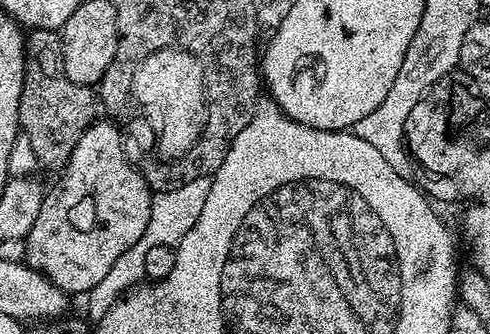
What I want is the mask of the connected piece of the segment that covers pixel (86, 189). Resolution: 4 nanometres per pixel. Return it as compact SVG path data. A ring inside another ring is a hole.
M105 119L95 120L90 128L84 131L84 135L80 135L80 143L76 143L76 151L72 151L70 162L66 168L61 170L58 182L54 185L54 190L47 192L42 198L42 206L40 207L40 215L36 215L36 223L32 223L32 231L26 236L26 256L25 264L35 269L40 275L44 275L56 287L60 287L67 295L74 293L89 294L92 287L96 287L96 283L100 283L100 279L104 279L104 275L108 275L112 263L124 255L124 251L128 251L128 247L132 247L132 243L136 243L136 239L140 239L140 235L144 235L144 227L148 227L148 217L152 214L152 190L150 185L142 177L141 168L126 158L126 149L122 146L122 137L118 134L118 129L113 120Z

